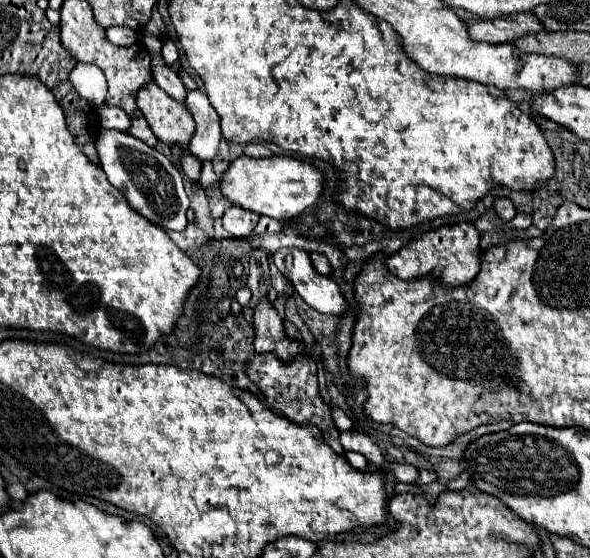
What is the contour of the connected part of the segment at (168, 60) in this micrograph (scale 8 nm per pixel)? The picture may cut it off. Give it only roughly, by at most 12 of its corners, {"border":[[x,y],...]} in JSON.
{"border":[[164,37],[161,55],[165,63],[171,65],[179,59],[174,42]]}

